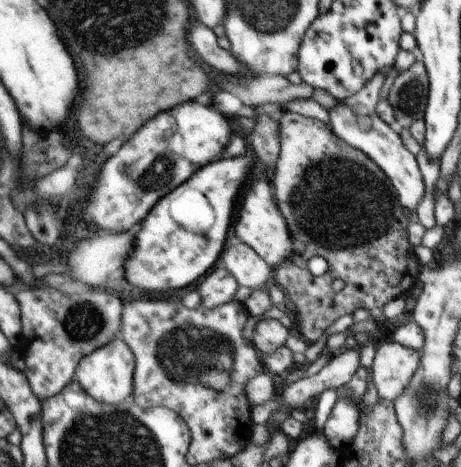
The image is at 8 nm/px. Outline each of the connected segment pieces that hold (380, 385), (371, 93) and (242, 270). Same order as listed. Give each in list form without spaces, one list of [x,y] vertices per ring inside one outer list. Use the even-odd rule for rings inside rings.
[[[377,342],[375,358],[370,369],[373,394],[380,399],[394,401],[409,386],[421,364],[421,354],[398,342]]]
[[[389,70],[375,75],[360,91],[344,101],[338,101],[329,112],[330,132],[340,138],[346,145],[360,150],[369,157],[382,171],[395,189],[401,207],[414,210],[424,196],[424,180],[413,156],[402,143],[398,129],[383,122],[375,112],[380,100],[382,84]]]
[[[234,235],[227,241],[220,256],[221,263],[230,272],[239,286],[245,286],[254,291],[268,282],[274,270],[256,252]]]

